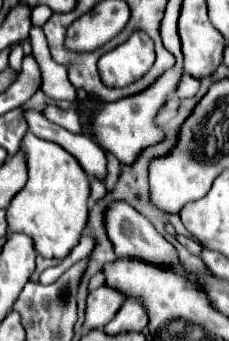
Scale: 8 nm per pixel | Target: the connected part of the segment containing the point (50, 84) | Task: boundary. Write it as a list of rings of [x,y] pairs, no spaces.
[[[32,27],[30,29],[30,43],[32,43],[32,55],[40,67],[40,89],[50,97],[50,99],[66,99],[66,101],[76,101],[76,91],[68,83],[66,77],[67,68],[52,61],[46,37],[42,33],[42,27]]]

